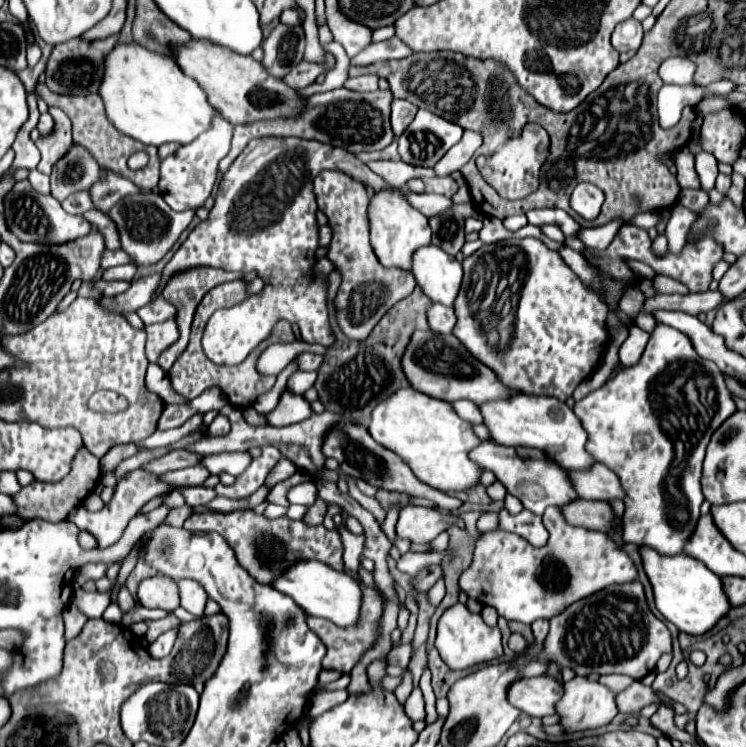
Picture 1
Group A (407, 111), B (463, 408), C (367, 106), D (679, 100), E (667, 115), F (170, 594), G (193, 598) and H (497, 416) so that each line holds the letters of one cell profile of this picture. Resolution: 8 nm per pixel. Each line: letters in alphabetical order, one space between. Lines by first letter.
A
B
C
D E
F
G
H

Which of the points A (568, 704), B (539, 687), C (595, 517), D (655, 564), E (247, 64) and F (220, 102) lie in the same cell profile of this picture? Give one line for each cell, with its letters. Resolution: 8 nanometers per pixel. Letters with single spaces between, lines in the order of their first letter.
A
B
C
D
E F

